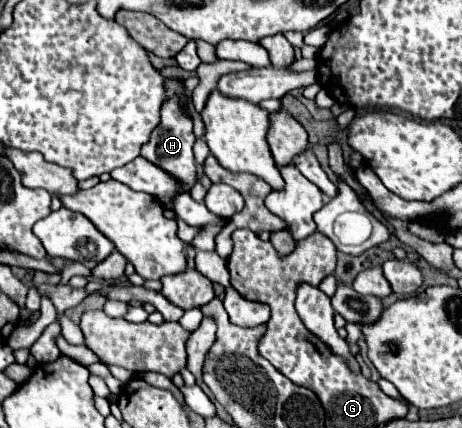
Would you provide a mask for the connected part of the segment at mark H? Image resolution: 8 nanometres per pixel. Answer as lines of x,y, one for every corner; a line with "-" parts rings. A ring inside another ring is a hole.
165,78
163,82
165,88
165,102
161,106
161,122
157,130
153,130
149,142
145,148
141,148
141,156
147,158
149,162
161,166
165,172
175,176
185,190
191,190
195,182
195,158
193,158
193,120
187,116
187,104
189,98
185,94
185,80
181,78

